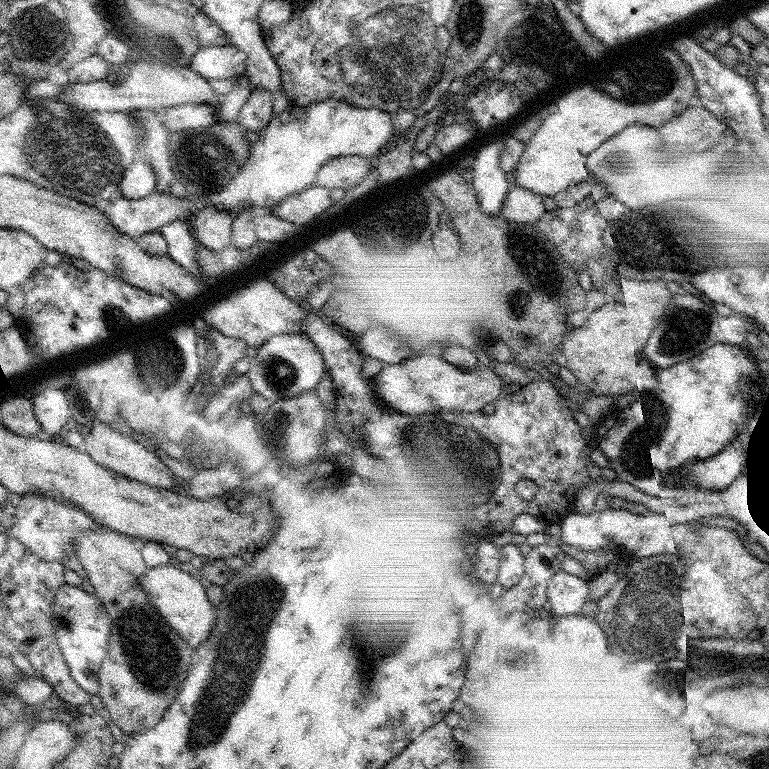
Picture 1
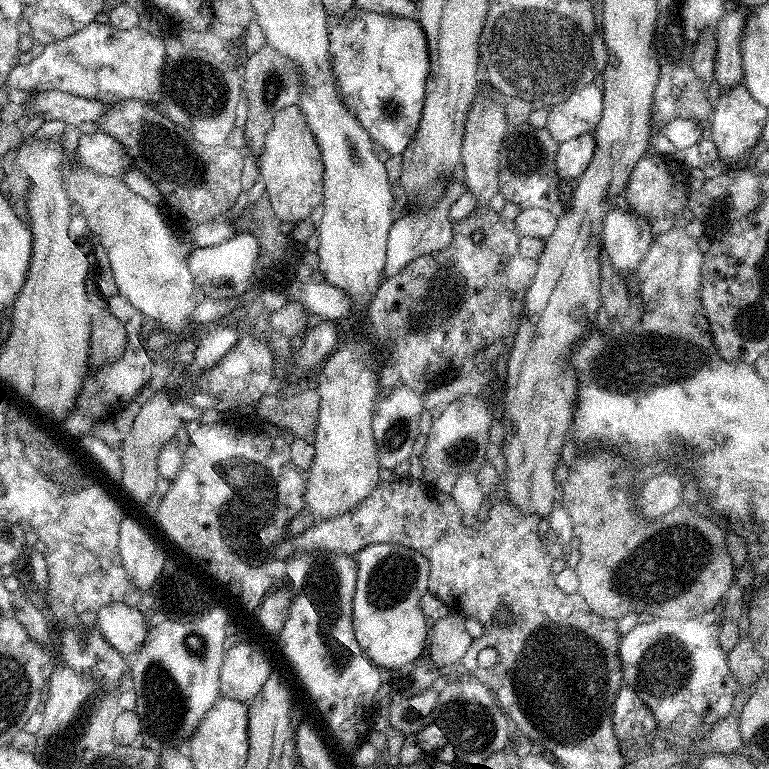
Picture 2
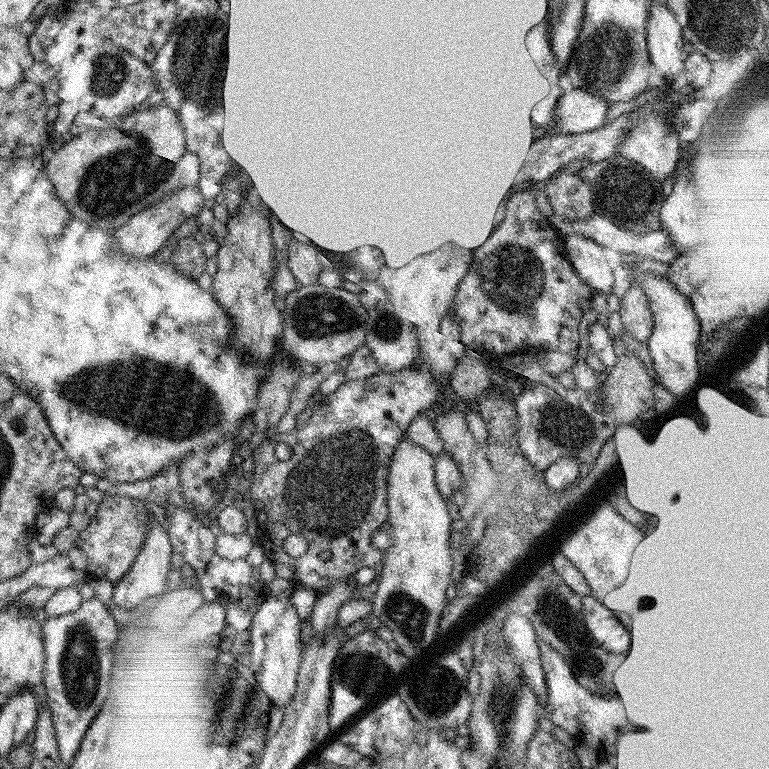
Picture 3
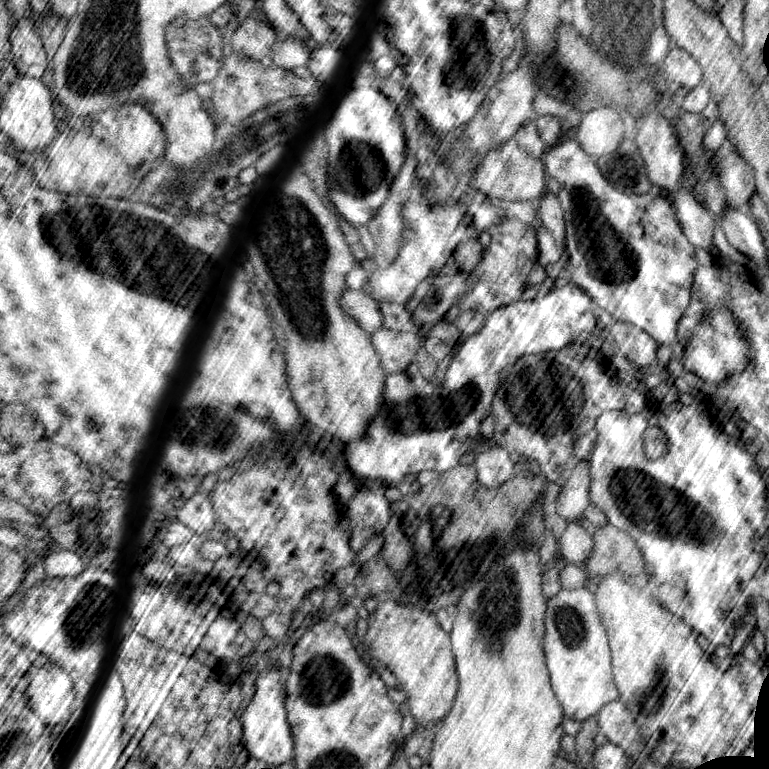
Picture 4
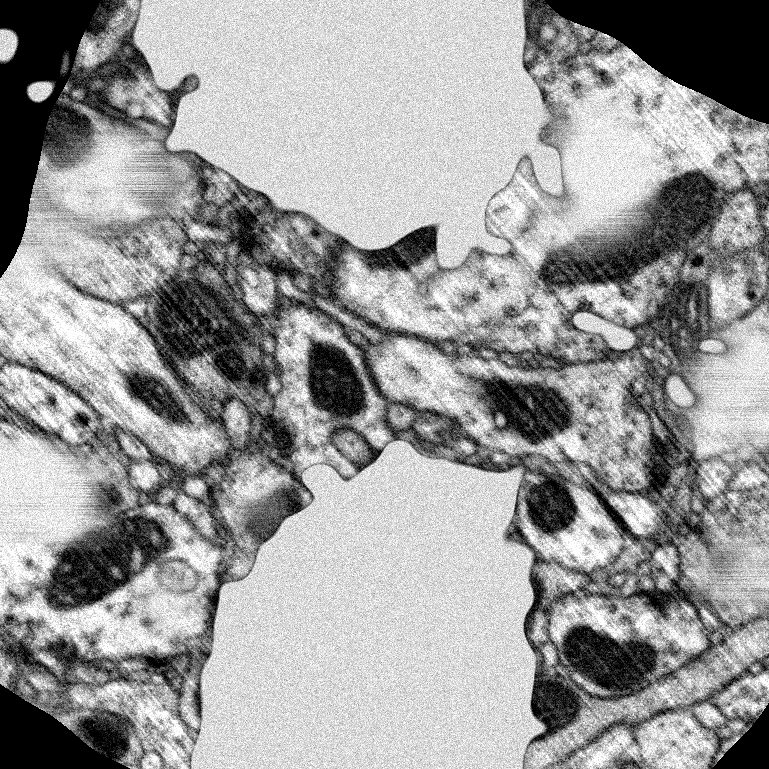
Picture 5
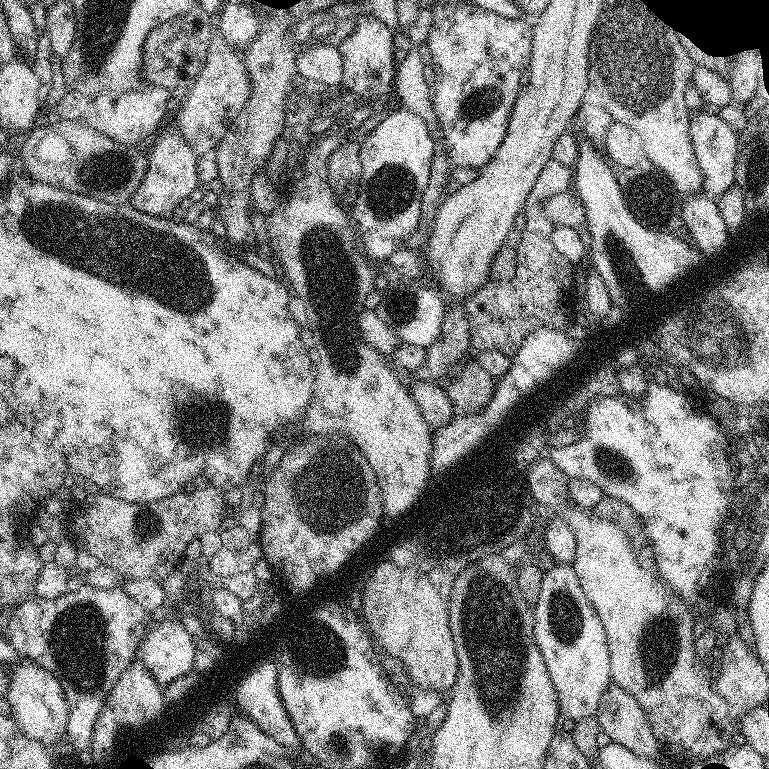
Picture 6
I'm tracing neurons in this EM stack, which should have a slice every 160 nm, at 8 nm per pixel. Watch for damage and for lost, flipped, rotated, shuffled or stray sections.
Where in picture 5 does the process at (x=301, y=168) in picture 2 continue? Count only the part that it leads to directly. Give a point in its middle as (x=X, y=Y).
(x=145, y=258)

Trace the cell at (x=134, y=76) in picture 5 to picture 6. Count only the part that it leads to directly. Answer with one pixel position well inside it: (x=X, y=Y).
(x=259, y=696)

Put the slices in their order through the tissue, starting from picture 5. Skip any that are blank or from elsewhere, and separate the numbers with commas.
5, 4, 6, 1, 3, 2

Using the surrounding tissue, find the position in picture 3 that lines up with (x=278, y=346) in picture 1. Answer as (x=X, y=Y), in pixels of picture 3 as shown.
(x=397, y=294)

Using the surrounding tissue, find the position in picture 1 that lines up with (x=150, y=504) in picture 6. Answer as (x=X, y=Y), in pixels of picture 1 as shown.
(x=476, y=646)

